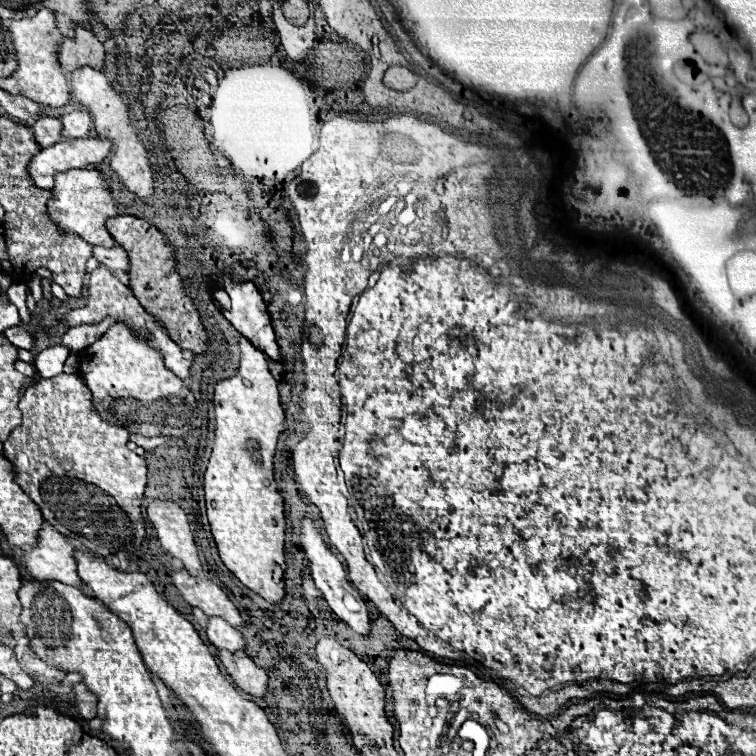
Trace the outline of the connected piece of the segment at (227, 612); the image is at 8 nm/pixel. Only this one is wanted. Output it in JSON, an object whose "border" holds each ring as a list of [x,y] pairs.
{"border":[[[172,571],[170,573],[174,585],[178,587],[180,595],[192,605],[202,609],[208,617],[222,617],[226,619],[232,627],[242,627],[242,615],[238,607],[228,599],[228,595],[210,579],[204,577],[194,577],[188,571]]]}

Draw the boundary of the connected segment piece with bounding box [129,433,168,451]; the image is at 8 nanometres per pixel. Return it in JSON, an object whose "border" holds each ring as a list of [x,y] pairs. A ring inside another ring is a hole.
{"border":[[[132,433],[132,435],[129,436],[129,440],[132,441],[132,443],[136,443],[138,447],[150,451],[150,449],[156,449],[156,447],[164,445],[164,443],[168,441],[168,437],[142,437],[142,435]]]}

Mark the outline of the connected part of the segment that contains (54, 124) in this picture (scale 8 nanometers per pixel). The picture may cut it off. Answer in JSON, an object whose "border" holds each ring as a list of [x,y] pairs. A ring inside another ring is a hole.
{"border":[[[42,117],[42,119],[38,119],[32,125],[32,131],[36,135],[36,141],[42,147],[50,147],[50,145],[56,145],[58,141],[64,141],[62,123],[60,123],[60,119],[54,119],[54,117]]]}

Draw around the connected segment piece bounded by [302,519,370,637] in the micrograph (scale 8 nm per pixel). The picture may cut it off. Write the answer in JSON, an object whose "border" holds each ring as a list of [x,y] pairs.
{"border":[[[304,519],[302,521],[302,549],[310,561],[310,569],[312,569],[312,577],[316,587],[322,591],[324,599],[328,601],[332,613],[342,619],[350,629],[354,629],[358,635],[368,635],[370,633],[370,617],[368,617],[368,609],[366,609],[366,601],[362,599],[362,595],[358,593],[356,587],[352,587],[352,583],[348,583],[346,579],[346,571],[342,567],[342,563],[336,559],[336,555],[326,547],[326,543],[322,541],[322,535],[318,533],[318,529],[314,527],[312,519]]]}

